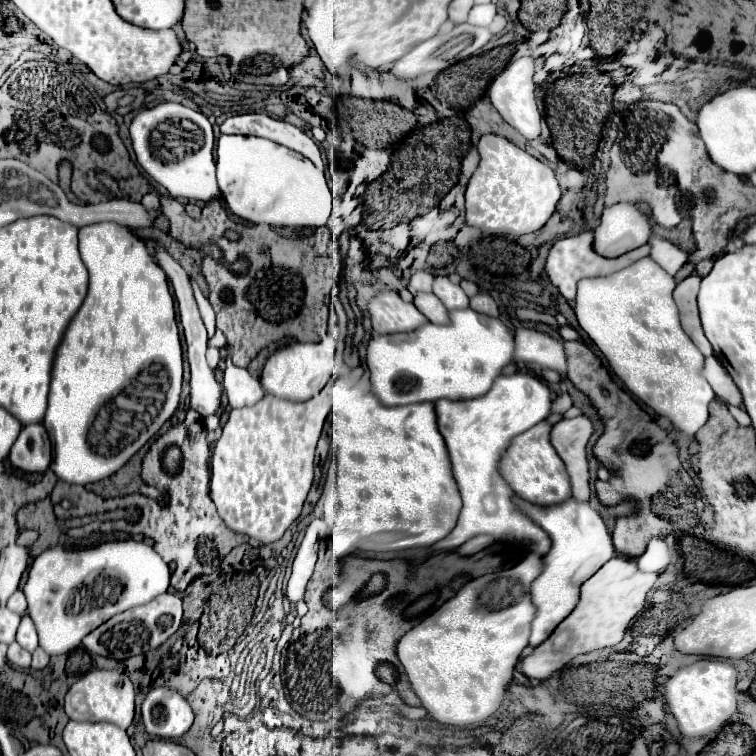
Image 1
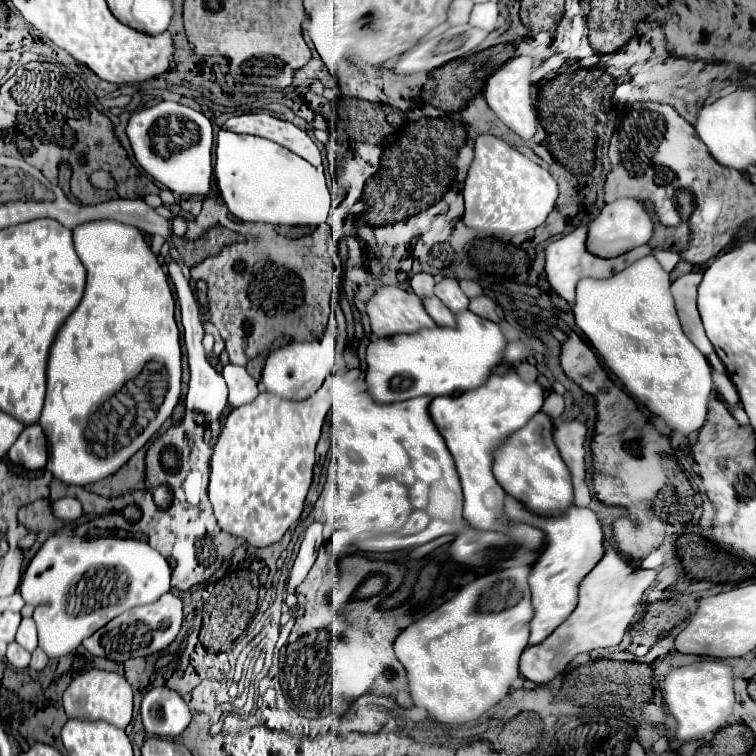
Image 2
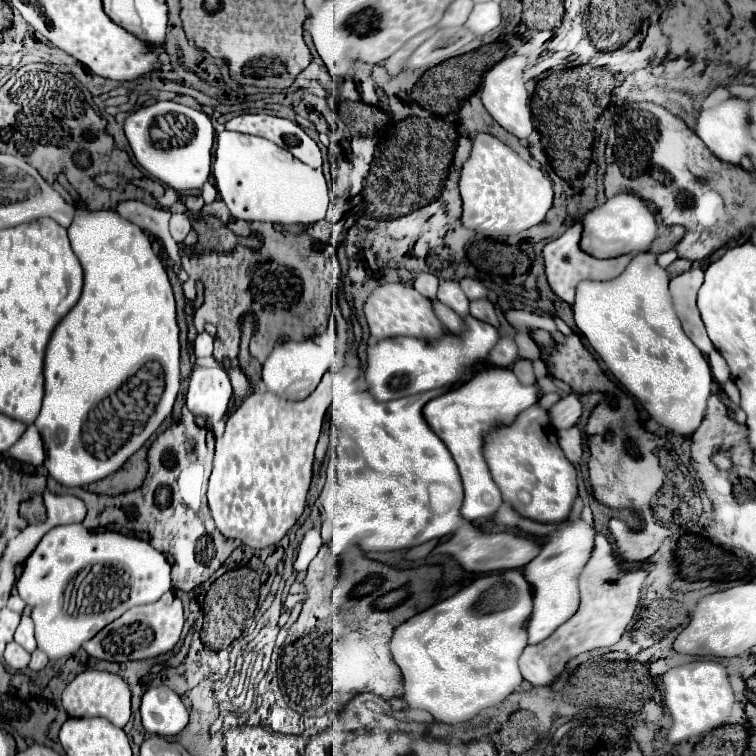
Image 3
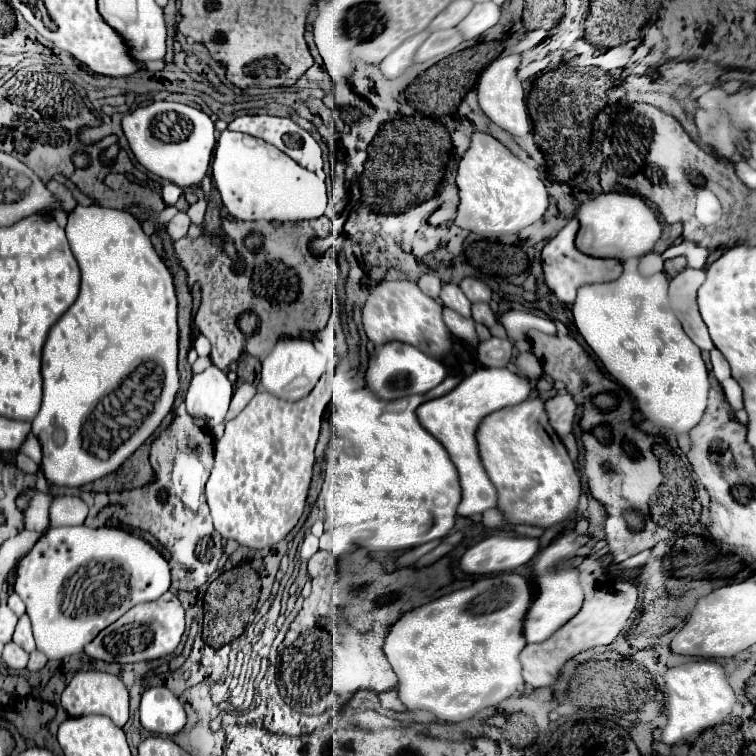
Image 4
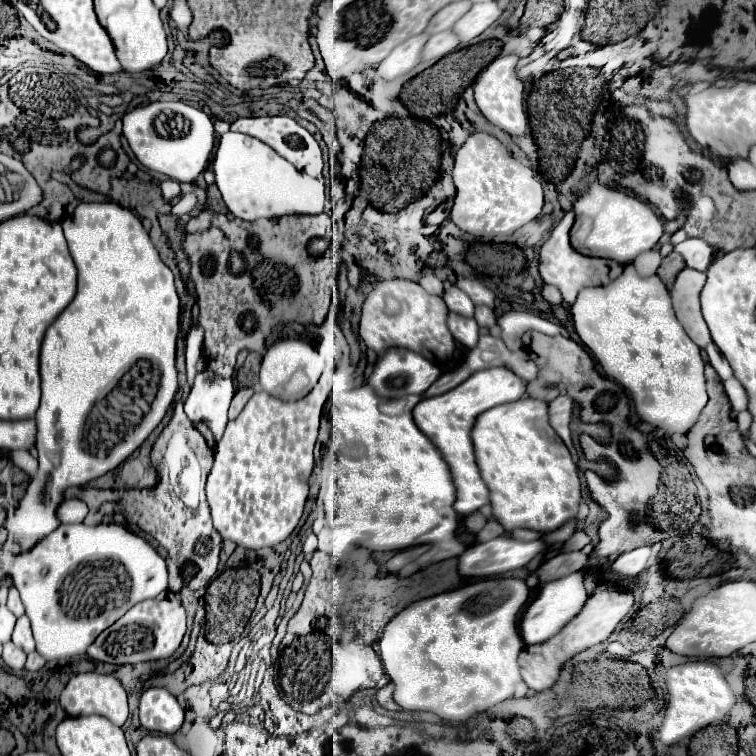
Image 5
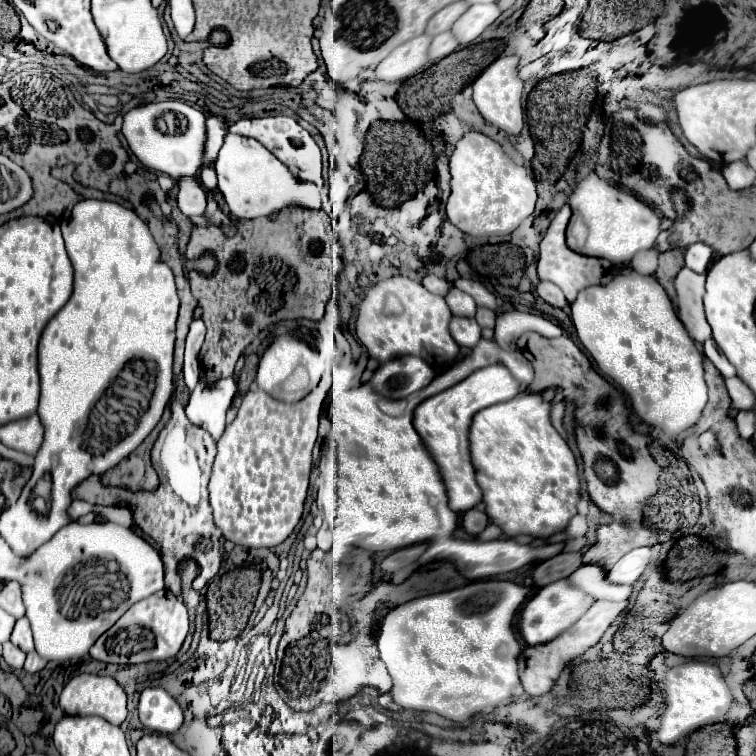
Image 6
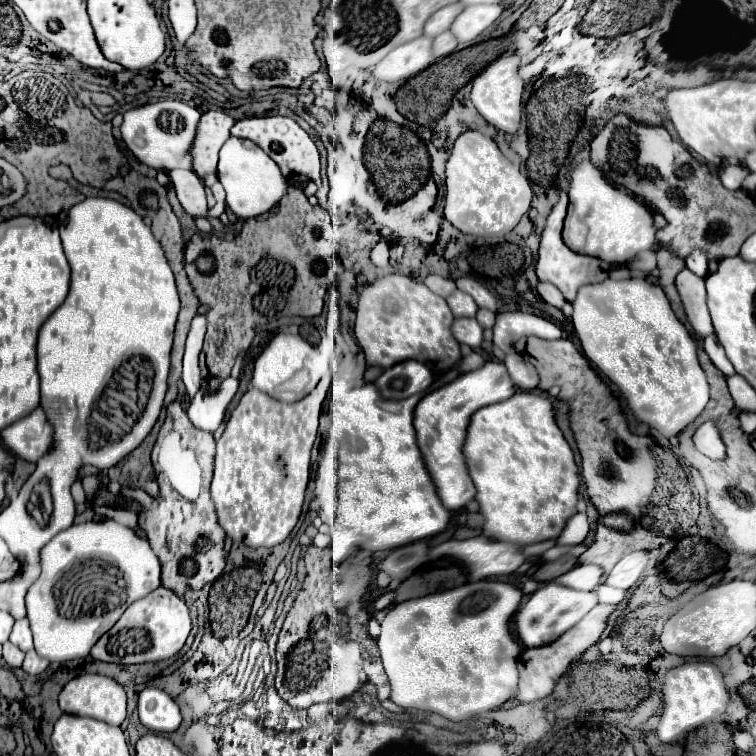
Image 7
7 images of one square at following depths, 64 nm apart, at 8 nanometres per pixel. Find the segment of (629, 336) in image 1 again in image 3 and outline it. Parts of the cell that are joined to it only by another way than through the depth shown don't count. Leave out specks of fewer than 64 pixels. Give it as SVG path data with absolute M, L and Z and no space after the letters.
M644 252L634 256L632 264L628 264L628 268L614 280L580 282L572 310L574 310L576 326L586 336L588 344L604 360L604 364L616 376L616 380L642 404L648 416L656 420L660 426L676 434L690 436L704 418L706 400L710 396L712 372L702 352L684 334L680 320L674 314L670 292L668 292L668 280L670 276L664 268L656 264L656 256L652 252Z

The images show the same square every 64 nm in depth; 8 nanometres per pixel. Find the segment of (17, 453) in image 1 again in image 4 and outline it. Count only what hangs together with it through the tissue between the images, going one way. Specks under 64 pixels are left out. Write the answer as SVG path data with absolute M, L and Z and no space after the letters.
M30 434L30 436L28 436L28 440L20 446L20 450L22 450L24 454L28 454L34 462L38 462L38 464L40 464L40 444L38 444L38 440L34 438L34 434Z

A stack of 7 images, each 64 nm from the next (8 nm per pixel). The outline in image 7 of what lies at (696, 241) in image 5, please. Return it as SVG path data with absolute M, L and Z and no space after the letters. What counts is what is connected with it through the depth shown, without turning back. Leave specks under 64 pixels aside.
M694 250L688 258L686 258L686 268L692 270L696 276L704 278L708 274L708 260L706 254L702 250Z

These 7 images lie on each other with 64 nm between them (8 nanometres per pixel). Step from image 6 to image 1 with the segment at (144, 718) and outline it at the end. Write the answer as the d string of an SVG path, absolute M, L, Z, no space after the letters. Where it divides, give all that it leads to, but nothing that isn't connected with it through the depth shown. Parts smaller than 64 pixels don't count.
M152 688L142 702L142 720L150 736L180 738L194 722L190 704L172 688Z

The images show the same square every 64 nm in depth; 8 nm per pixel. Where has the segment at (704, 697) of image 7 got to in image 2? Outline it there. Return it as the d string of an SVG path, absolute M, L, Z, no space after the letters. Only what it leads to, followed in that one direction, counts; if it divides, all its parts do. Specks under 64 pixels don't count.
M700 660L674 668L664 678L664 704L676 718L674 738L678 742L708 740L714 732L724 728L734 708L732 668L722 660Z

